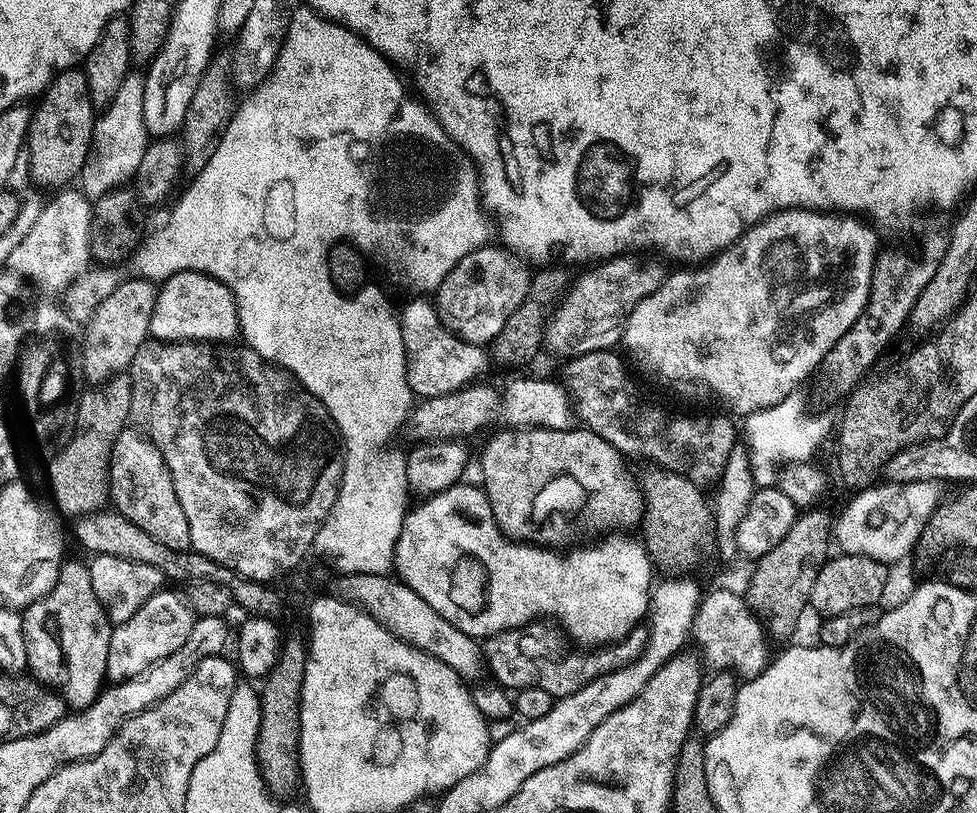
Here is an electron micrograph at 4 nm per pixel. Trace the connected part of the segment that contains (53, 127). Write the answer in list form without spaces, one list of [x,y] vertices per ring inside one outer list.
[[[79,67],[67,68],[64,72],[56,75],[52,83],[44,89],[39,97],[40,105],[35,105],[32,121],[28,127],[28,138],[26,149],[30,152],[32,162],[32,179],[36,184],[60,184],[62,186],[66,180],[79,175],[90,156],[88,147],[93,147],[93,125],[94,125],[94,105],[90,98],[90,86],[88,85],[88,75]]]

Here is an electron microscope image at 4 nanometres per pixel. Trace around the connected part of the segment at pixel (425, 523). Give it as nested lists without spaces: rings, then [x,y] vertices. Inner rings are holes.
[[[461,482],[442,490],[433,496],[421,499],[420,505],[408,510],[402,522],[400,540],[397,542],[394,568],[399,579],[404,580],[408,576],[408,584],[420,584],[420,596],[422,596],[431,607],[434,608],[446,620],[466,635],[473,638],[487,638],[496,635],[497,631],[505,632],[509,628],[518,628],[521,624],[530,624],[539,621],[541,618],[551,618],[559,623],[560,627],[582,646],[603,646],[622,637],[629,629],[637,627],[647,617],[649,595],[654,587],[652,572],[654,565],[652,559],[648,557],[648,551],[644,549],[643,543],[639,539],[631,540],[628,534],[608,534],[605,540],[600,540],[597,544],[592,544],[589,548],[576,548],[573,552],[568,552],[565,556],[559,556],[557,549],[552,546],[537,546],[527,542],[514,540],[510,536],[504,535],[504,531],[498,526],[498,522],[491,516],[490,502],[486,498],[483,487],[476,488],[469,482]]]

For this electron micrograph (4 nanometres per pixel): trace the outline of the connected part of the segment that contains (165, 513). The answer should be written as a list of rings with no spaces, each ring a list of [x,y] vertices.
[[[125,426],[120,431],[112,447],[112,459],[108,461],[106,488],[112,491],[115,511],[134,522],[134,526],[146,530],[146,534],[162,542],[162,546],[187,552],[192,547],[190,522],[186,522],[186,514],[182,514],[182,502],[178,502],[170,470],[151,437],[139,427],[132,427]]]

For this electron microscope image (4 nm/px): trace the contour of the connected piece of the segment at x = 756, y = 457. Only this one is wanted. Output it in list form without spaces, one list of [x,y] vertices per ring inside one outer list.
[[[799,391],[790,392],[788,396],[782,398],[782,400],[780,402],[778,402],[776,405],[772,405],[769,408],[762,409],[759,412],[755,412],[752,415],[749,415],[747,417],[747,419],[745,419],[743,421],[743,422],[745,422],[745,424],[744,424],[744,428],[743,428],[743,424],[742,424],[742,436],[748,445],[749,451],[751,452],[752,467],[755,469],[755,483],[757,485],[764,486],[769,483],[770,472],[769,472],[769,476],[768,476],[768,467],[770,467],[772,464],[774,464],[773,466],[776,466],[776,465],[779,465],[781,462],[811,461],[813,459],[812,455],[814,455],[815,452],[819,450],[820,443],[822,443],[823,440],[827,438],[828,431],[830,431],[831,428],[833,431],[833,428],[834,428],[833,421],[831,424],[830,421],[823,420],[823,418],[820,416],[808,416],[808,404],[806,401],[803,400],[802,397],[800,397],[800,395],[801,395],[801,393]]]

